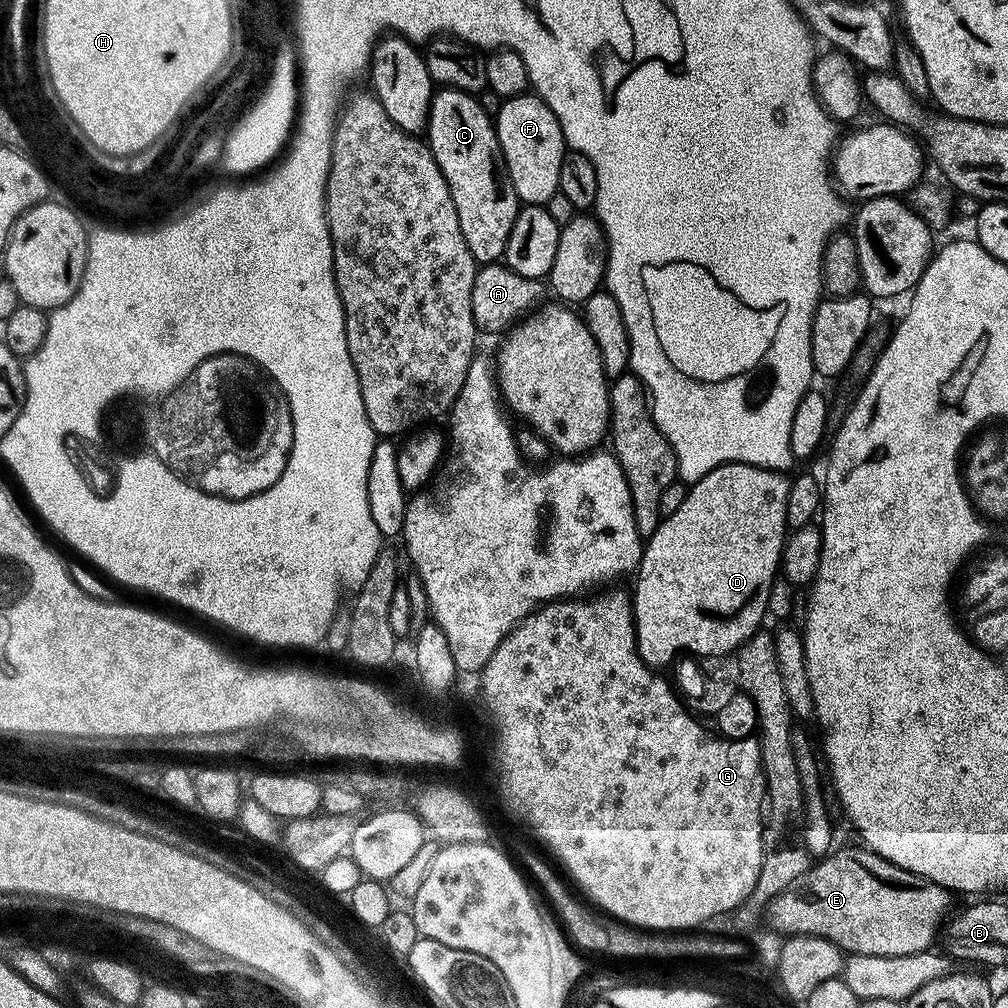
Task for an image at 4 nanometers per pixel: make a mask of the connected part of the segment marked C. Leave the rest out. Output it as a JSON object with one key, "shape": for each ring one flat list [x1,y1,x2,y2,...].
{"shape":[[440,88,432,97,426,143,434,154,434,162,438,162,438,170,442,170,442,178,446,178,446,186,450,186,450,198,454,198,454,210,458,210,458,226,462,226,462,238,466,238,470,254,474,254,477,265,497,263,504,255,510,230,514,230,514,218,518,218,522,205,504,168,504,155,493,117,486,114,473,93]]}

